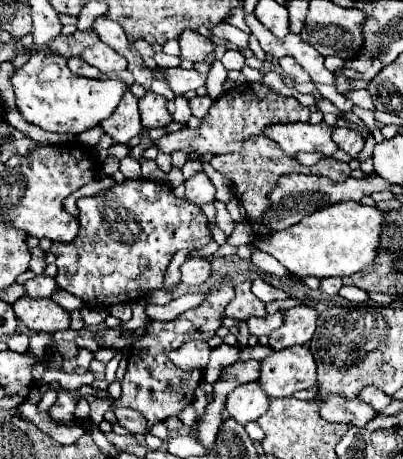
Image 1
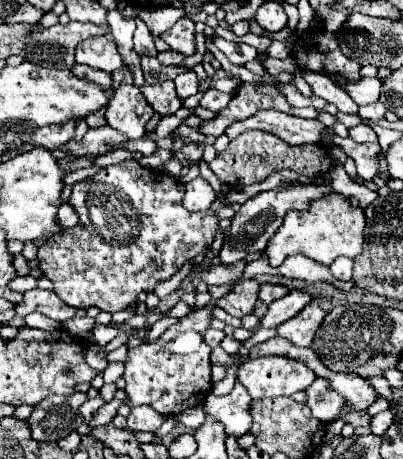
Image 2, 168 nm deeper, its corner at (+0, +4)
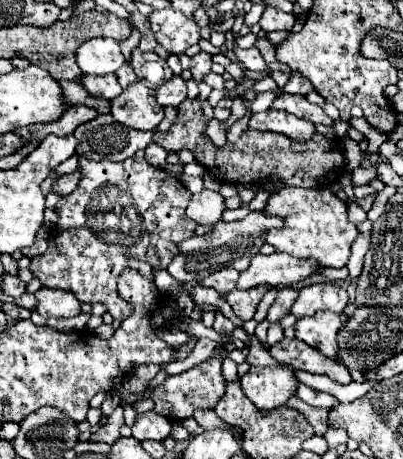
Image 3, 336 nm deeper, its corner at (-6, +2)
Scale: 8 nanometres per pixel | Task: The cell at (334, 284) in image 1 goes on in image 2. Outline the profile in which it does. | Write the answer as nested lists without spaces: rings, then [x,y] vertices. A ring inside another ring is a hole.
[[[342,257],[342,259],[336,259],[336,261],[334,261],[334,265],[330,267],[330,271],[332,271],[334,277],[338,277],[340,281],[350,281],[350,279],[352,279],[352,265],[354,265],[352,259]]]

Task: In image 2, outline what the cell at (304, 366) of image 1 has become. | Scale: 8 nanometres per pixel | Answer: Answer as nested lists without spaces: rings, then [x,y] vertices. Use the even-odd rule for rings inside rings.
[[[258,357],[258,359],[246,359],[238,369],[238,381],[246,387],[252,399],[264,399],[264,397],[282,397],[282,395],[294,395],[296,391],[304,391],[316,375],[298,361],[292,361],[288,357]]]

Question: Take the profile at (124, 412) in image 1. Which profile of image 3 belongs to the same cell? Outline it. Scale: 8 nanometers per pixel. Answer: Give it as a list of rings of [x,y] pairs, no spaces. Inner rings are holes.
[[[154,411],[136,415],[136,423],[132,427],[132,435],[140,441],[146,441],[146,439],[162,441],[170,435],[170,431],[172,431],[172,421]]]

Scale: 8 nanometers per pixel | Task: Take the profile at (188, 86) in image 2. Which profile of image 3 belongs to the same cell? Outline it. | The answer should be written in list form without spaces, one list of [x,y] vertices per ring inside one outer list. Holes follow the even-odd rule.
[[[200,51],[198,55],[194,55],[192,61],[190,61],[192,79],[194,79],[196,83],[202,83],[202,79],[210,73],[210,65],[212,65],[212,61],[210,61],[210,55],[208,55],[208,53]]]

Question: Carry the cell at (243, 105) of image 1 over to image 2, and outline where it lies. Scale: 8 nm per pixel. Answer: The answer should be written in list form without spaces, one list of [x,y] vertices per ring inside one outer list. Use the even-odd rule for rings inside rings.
[[[242,83],[238,87],[238,95],[232,97],[230,105],[226,109],[222,109],[218,113],[218,117],[214,117],[212,121],[202,121],[200,129],[204,135],[222,135],[224,129],[228,125],[232,125],[238,119],[246,119],[252,113],[260,111],[260,109],[274,109],[274,111],[282,111],[288,115],[298,115],[304,119],[316,119],[318,111],[314,107],[306,107],[306,109],[296,109],[292,105],[288,105],[286,97],[272,85],[252,85],[252,83]]]

